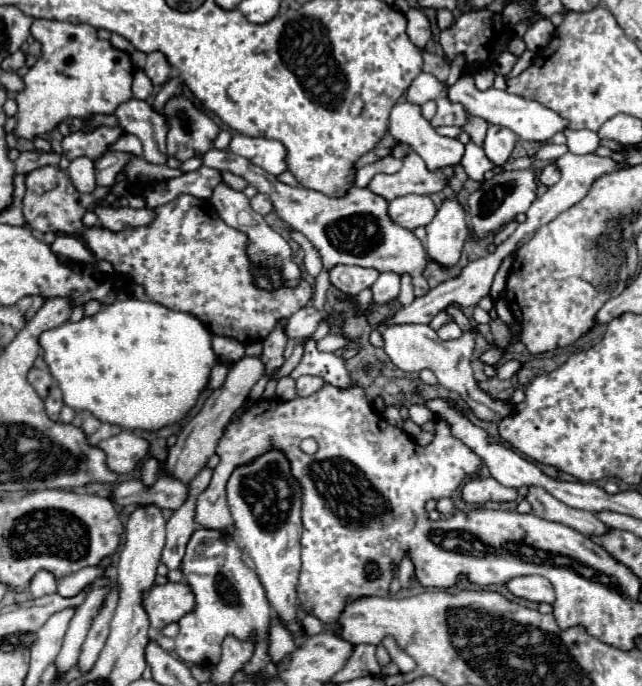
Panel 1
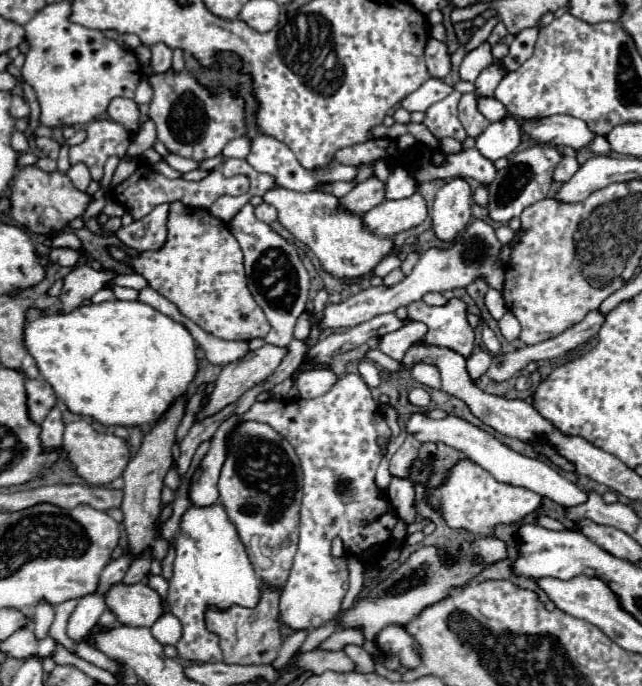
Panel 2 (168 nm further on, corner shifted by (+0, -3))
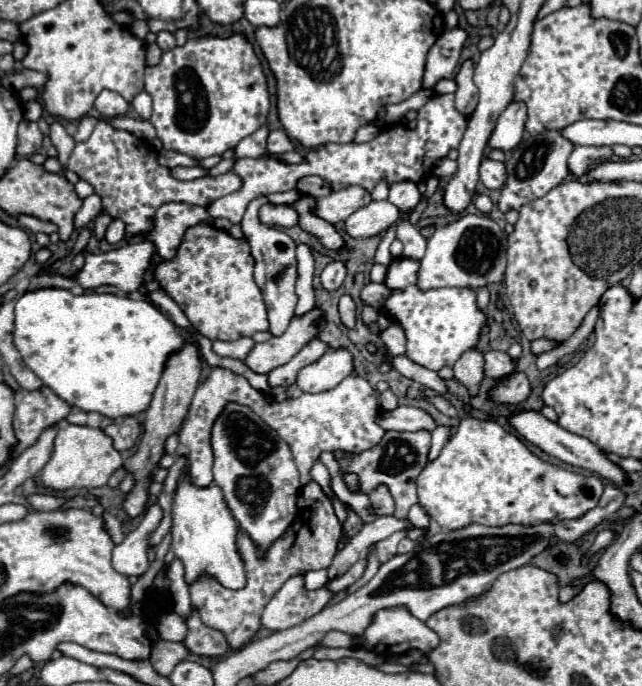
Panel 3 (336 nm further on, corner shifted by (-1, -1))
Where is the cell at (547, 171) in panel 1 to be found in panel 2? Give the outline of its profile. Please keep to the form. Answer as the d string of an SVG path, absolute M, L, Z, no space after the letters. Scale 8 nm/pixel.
M565 147L565 149L563 149L563 159L561 159L561 163L557 165L553 179L555 179L555 181L565 183L565 181L569 181L569 179L577 173L577 169L579 169L577 151L575 151L575 149L567 149L567 147Z

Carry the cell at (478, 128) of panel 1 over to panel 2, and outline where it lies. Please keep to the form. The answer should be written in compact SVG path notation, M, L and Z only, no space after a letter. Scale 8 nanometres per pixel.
M465 93L459 101L459 121L469 137L477 137L485 127L485 117L475 109L475 93Z

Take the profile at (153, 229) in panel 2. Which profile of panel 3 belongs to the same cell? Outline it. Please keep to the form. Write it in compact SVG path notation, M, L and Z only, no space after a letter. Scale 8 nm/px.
M164 203L152 217L152 229L144 233L144 239L154 243L162 259L172 259L184 231L200 221L212 223L204 207L188 203Z

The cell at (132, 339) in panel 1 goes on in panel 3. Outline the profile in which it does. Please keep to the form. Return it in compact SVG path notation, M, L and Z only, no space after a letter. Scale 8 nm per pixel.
M38 289L18 297L14 313L14 345L18 347L24 363L42 379L42 383L70 407L88 413L94 411L110 419L146 411L168 357L184 347L184 339L178 335L176 325L146 299L134 301L108 293L72 295L64 289Z

